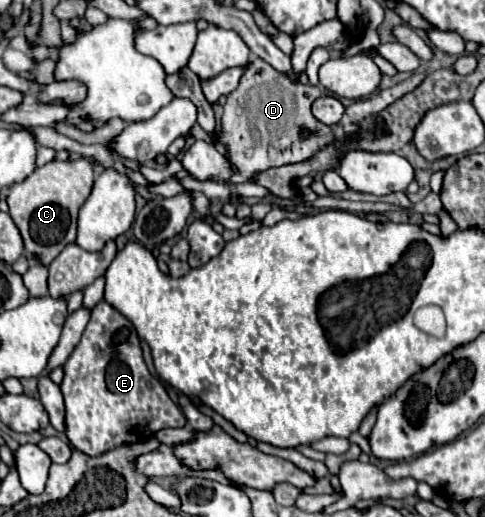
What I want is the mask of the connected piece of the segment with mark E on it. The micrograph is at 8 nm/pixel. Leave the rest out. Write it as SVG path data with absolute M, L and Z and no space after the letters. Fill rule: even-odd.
M106 301L90 311L82 339L64 365L60 389L66 403L66 437L86 455L102 455L122 443L148 441L162 427L184 427L186 423L162 383L152 381L134 327Z

